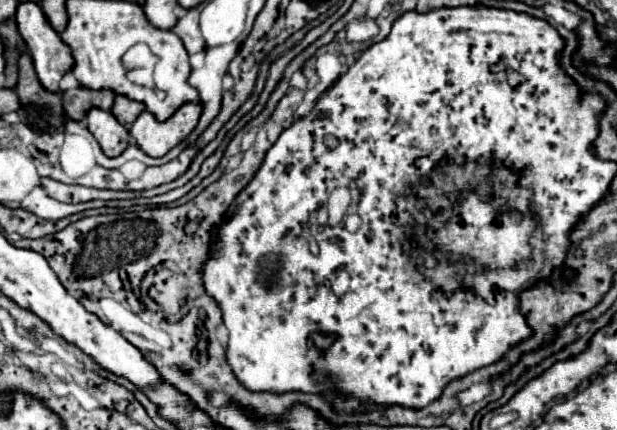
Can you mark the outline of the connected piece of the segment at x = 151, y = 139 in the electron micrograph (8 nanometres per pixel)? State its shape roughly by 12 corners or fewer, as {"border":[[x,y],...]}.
{"border":[[183,104],[159,122],[141,112],[131,126],[139,148],[165,156],[197,126],[203,106]]}

